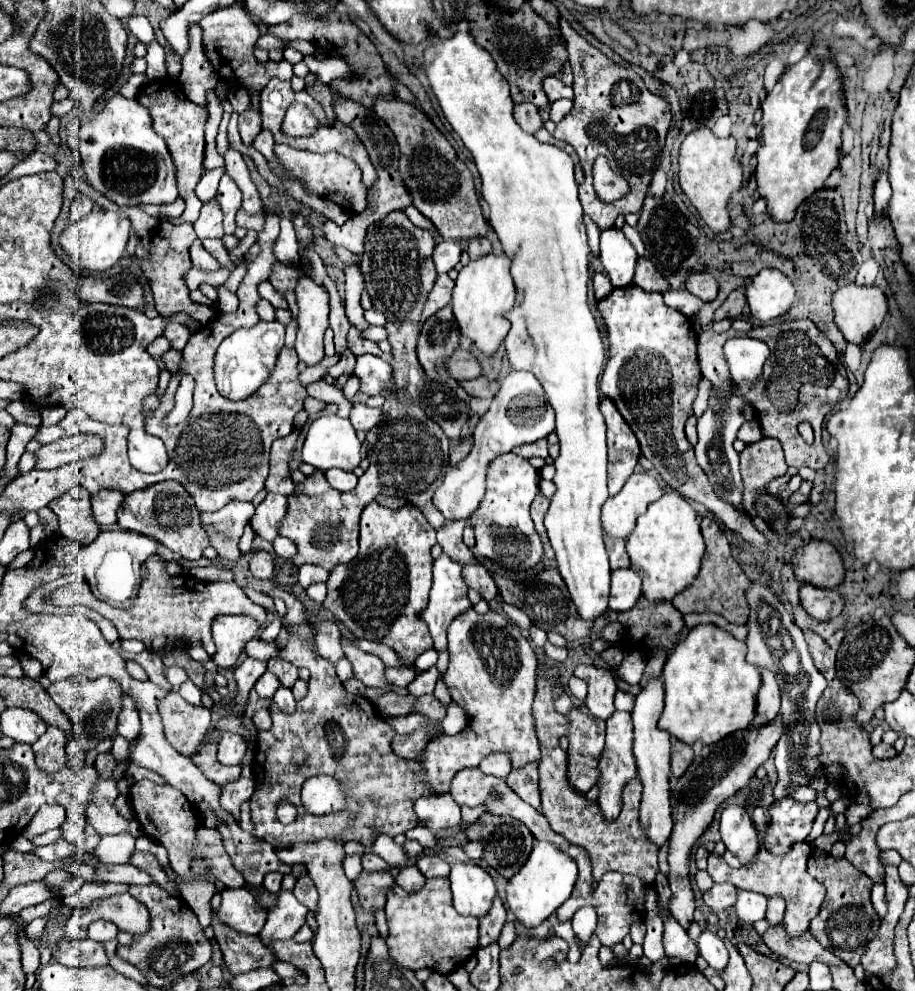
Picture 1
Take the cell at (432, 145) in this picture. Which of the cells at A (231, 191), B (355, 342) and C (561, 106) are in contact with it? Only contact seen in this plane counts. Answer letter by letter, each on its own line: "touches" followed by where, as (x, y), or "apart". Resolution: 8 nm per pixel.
A: apart
B: apart
C: apart

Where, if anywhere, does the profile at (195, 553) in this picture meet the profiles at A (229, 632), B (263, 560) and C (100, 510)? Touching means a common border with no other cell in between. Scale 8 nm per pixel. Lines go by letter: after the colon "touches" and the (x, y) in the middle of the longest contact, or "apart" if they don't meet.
A: apart
B: apart
C: touches (118, 508)

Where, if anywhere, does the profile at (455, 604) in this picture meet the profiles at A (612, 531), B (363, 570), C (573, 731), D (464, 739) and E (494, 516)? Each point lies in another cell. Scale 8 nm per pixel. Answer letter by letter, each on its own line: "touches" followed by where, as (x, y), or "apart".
A: apart
B: touches (427, 606)
C: apart
D: touches (451, 623)
E: apart

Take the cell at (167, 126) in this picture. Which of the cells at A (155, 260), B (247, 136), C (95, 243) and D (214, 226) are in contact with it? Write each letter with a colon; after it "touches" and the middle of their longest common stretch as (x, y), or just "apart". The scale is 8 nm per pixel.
A: touches (186, 221)
B: apart
C: apart
D: touches (198, 214)

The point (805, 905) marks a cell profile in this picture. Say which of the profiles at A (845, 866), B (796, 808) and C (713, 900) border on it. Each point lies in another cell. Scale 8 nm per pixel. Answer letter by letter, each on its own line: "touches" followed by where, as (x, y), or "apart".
A: touches (820, 883)
B: touches (781, 854)
C: touches (727, 882)

